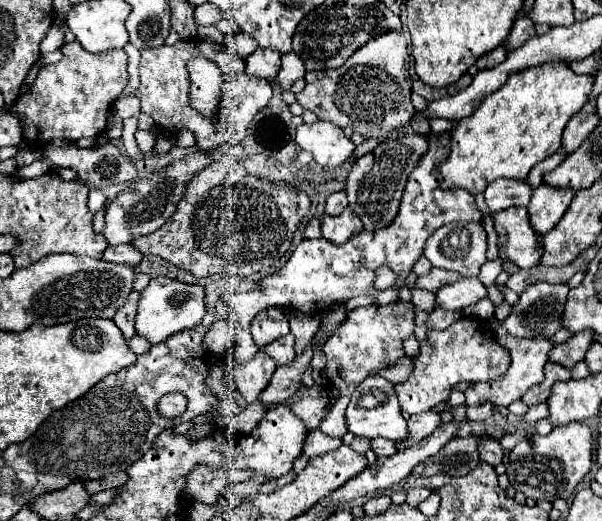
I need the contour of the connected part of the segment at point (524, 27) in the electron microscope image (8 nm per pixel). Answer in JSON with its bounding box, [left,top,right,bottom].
[504,18,536,50]

